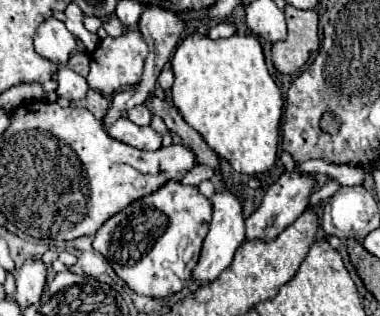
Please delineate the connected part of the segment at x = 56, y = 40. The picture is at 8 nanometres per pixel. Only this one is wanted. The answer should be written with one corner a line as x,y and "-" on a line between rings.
49,17
37,27
35,51
47,59
53,59
53,63
67,63
75,47
77,41
63,21

